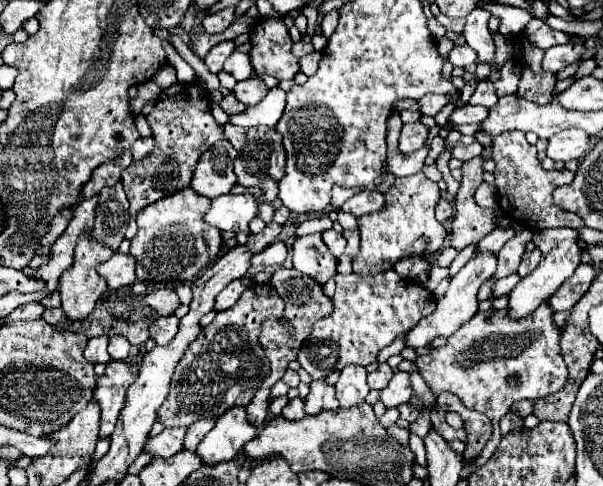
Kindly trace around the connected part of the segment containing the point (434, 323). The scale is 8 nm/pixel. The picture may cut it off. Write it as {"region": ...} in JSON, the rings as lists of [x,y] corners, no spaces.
{"region":[[[474,250],[474,254],[472,254],[472,258],[468,260],[468,264],[466,264],[454,278],[450,278],[450,288],[448,288],[446,296],[444,296],[442,300],[438,300],[438,306],[436,306],[434,314],[422,318],[422,320],[404,336],[406,346],[412,348],[412,350],[416,350],[416,348],[420,348],[420,346],[428,346],[434,338],[438,338],[438,336],[448,338],[448,336],[452,336],[452,334],[458,330],[458,326],[464,326],[464,324],[476,314],[476,310],[478,310],[478,298],[476,298],[478,288],[482,286],[482,282],[486,282],[486,280],[494,274],[496,264],[498,264],[496,254]]]}

